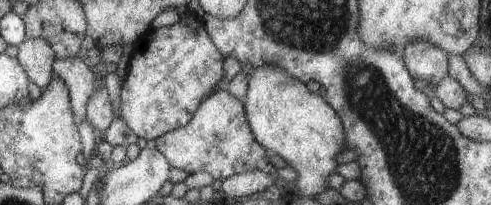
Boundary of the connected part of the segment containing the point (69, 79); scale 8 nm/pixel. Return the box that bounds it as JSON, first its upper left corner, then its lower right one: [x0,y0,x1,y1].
[52,57,93,122]

